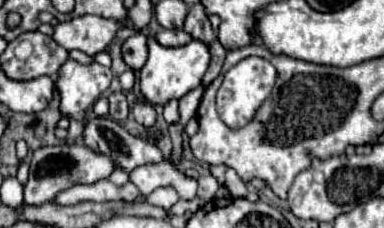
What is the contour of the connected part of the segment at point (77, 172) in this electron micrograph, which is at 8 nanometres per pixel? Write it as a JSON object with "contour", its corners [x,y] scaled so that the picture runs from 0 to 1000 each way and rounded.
{"contour":[[[161,632],[161,640],[120,640],[89,667],[78,711],[78,781],[63,816],[63,895],[109,904],[135,886],[161,833],[203,807],[203,798],[250,798],[255,781],[281,781],[297,746],[286,693],[240,667],[208,632]]]}

